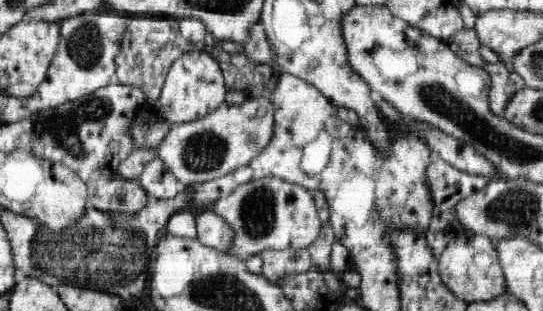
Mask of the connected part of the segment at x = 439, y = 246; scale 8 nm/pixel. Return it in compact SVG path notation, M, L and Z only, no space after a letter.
M432 153L425 171L425 182L426 185L429 185L433 210L429 226L425 231L425 236L428 247L432 249L436 260L439 261L440 255L446 250L450 241L466 232L464 226L460 224L456 212L454 212L456 205L458 205L462 199L470 197L472 193L484 189L491 180L492 179L488 178L488 176L460 171L452 167L449 163L446 163L438 154Z

